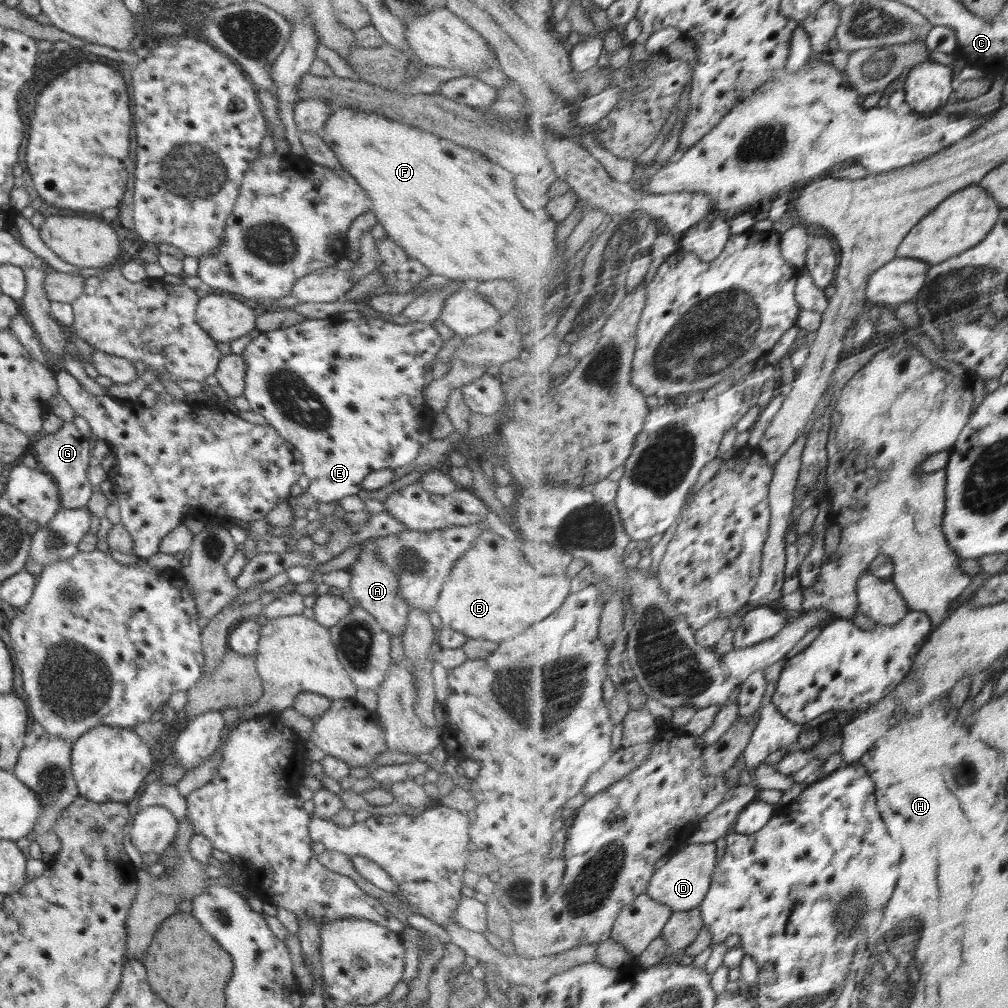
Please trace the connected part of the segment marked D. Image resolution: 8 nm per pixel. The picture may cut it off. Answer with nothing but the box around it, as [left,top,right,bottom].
[648,843,721,912]

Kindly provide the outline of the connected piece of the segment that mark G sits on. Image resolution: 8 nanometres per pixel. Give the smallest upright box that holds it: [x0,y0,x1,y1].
[30,422,93,508]

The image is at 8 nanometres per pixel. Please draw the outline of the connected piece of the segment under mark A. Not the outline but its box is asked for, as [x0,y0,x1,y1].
[349,541,410,638]

